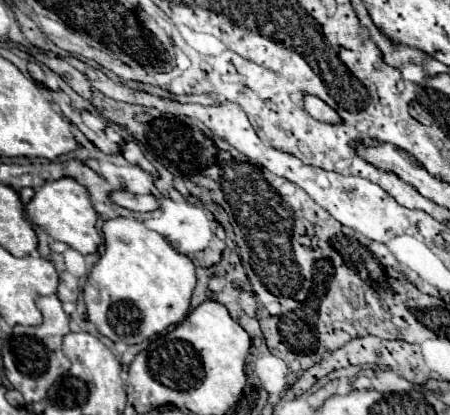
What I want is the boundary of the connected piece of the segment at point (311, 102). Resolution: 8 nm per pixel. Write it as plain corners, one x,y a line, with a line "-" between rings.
307,95
307,97
305,97
305,111
307,111
313,119
317,119
317,121
331,123
331,125
341,123
339,115
337,115
329,105
325,105
321,99
317,99
317,97
313,97
313,95

